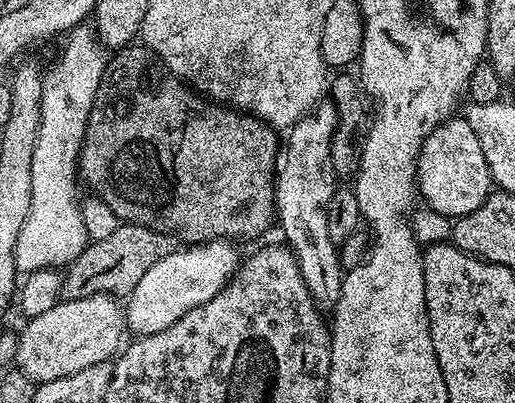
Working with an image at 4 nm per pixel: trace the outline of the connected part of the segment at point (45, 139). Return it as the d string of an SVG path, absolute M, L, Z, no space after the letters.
M87 24L77 25L67 34L66 40L68 42L64 45L64 54L57 59L56 66L52 70L47 70L44 78L40 138L34 147L32 160L30 211L26 215L26 223L22 223L22 231L18 235L16 248L16 268L24 275L38 272L39 269L67 267L90 244L88 225L84 222L84 213L80 210L79 199L76 198L76 185L78 186L80 149L84 146L84 132L88 126L88 116L96 98L100 76L104 73L106 53L98 40L95 28Z

